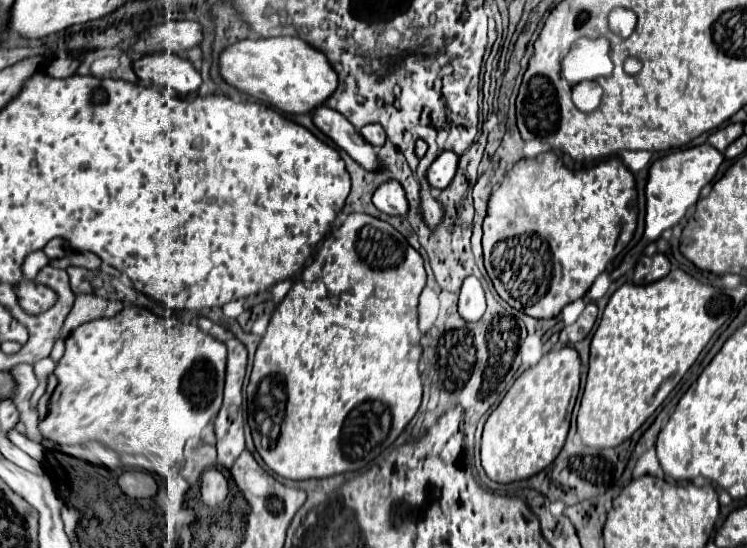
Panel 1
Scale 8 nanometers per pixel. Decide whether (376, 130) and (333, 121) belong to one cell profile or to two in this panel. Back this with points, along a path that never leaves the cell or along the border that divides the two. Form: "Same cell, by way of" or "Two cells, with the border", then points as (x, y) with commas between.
Two cells, with the border (360, 131), (362, 133), (362, 136), (364, 136), (364, 138), (374, 148)

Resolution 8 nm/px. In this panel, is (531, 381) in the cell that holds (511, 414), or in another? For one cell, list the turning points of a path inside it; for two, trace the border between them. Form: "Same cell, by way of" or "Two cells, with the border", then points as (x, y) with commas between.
Same cell, by way of (523, 398)

